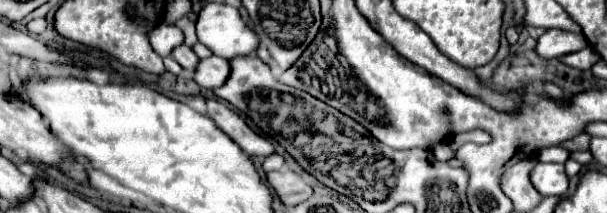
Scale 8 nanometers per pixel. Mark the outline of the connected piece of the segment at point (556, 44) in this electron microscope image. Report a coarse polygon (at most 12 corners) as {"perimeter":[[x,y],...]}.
{"perimeter":[[546,30],[536,46],[542,58],[582,50],[586,38],[568,30]]}

